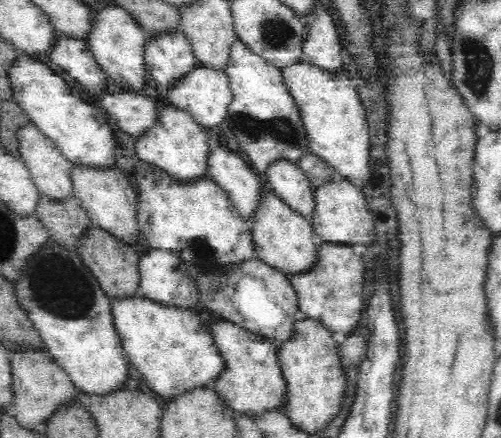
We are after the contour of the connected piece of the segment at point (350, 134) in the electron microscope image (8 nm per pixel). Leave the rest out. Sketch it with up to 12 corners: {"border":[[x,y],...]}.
{"border":[[280,68],[309,152],[367,182],[368,125],[344,70]]}

